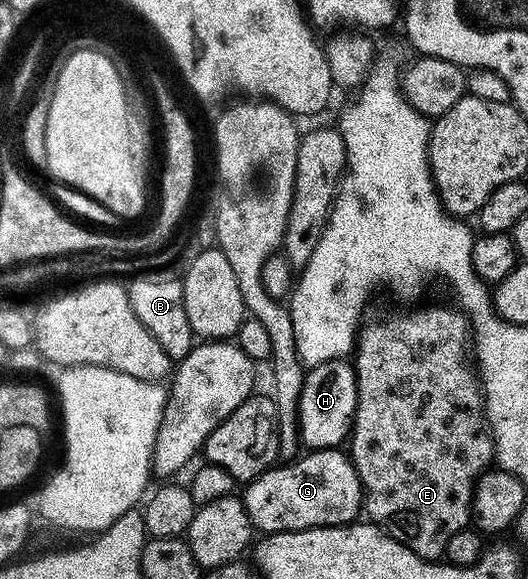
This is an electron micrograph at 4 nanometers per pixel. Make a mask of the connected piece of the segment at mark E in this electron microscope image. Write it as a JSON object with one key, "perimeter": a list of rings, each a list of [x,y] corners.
{"perimeter":[[[425,305],[422,309],[409,309],[406,313],[371,314],[370,312],[367,317],[370,325],[365,323],[360,326],[356,336],[355,356],[351,361],[358,381],[358,403],[351,436],[347,441],[347,446],[349,445],[347,453],[359,475],[364,516],[369,516],[366,518],[372,524],[390,537],[397,538],[424,561],[435,562],[440,562],[444,558],[447,539],[451,539],[451,535],[463,531],[470,524],[473,486],[477,478],[495,461],[493,435],[485,419],[485,398],[473,358],[473,331],[469,318],[461,312],[460,308],[450,305]]]}

